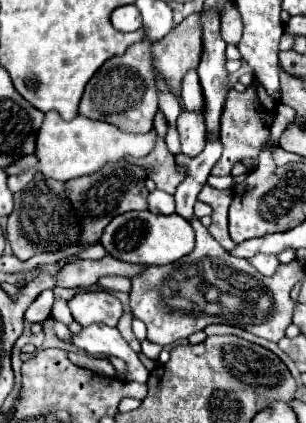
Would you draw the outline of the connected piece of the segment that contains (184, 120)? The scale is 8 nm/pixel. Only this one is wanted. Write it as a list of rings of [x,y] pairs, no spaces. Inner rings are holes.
[[[184,108],[178,116],[176,126],[182,142],[182,154],[198,156],[206,146],[206,126],[202,122],[202,114],[194,114]]]

